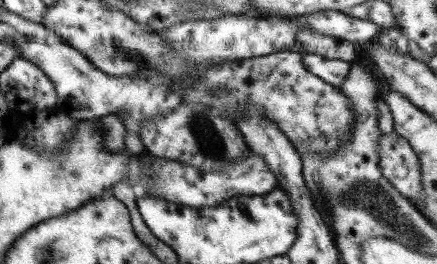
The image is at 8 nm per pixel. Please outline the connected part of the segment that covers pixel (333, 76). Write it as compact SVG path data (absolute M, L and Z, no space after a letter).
M294 43L290 48L302 56L301 62L307 72L313 73L317 78L333 87L340 86L348 75L351 62L344 60L329 60L318 54L309 54L300 50L300 44Z

